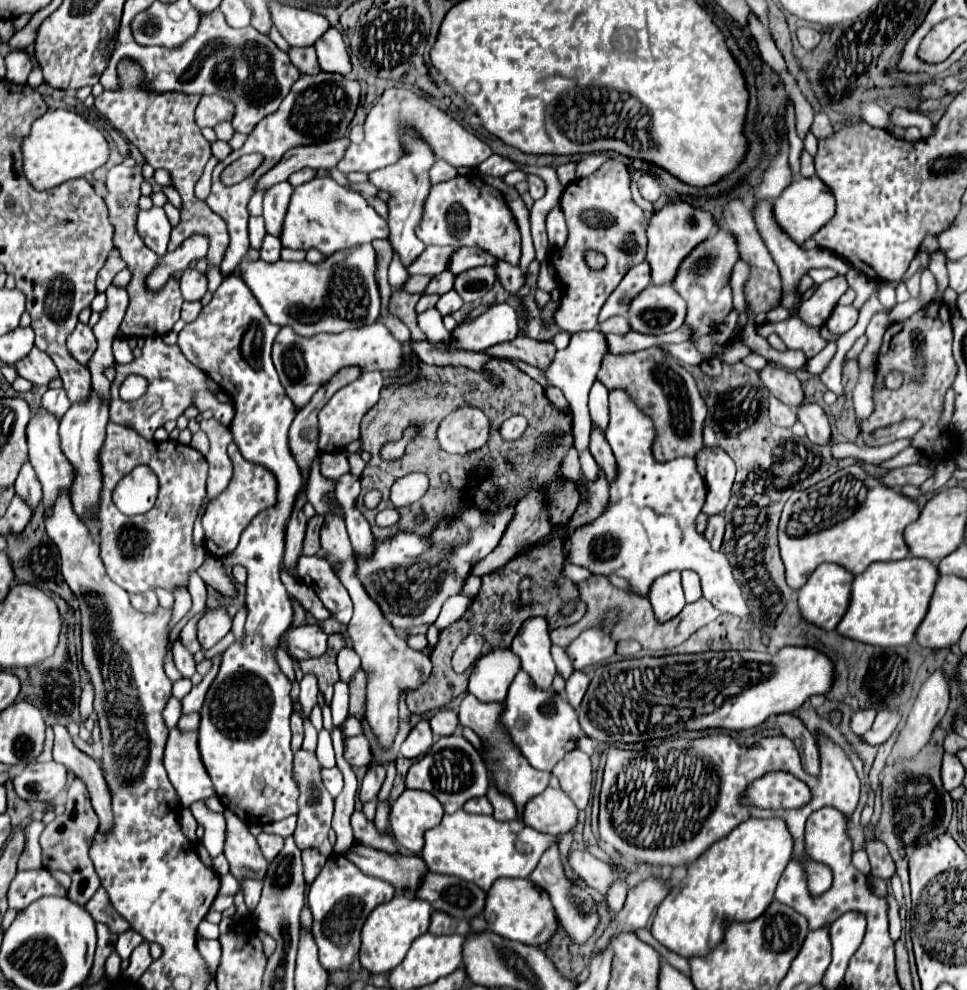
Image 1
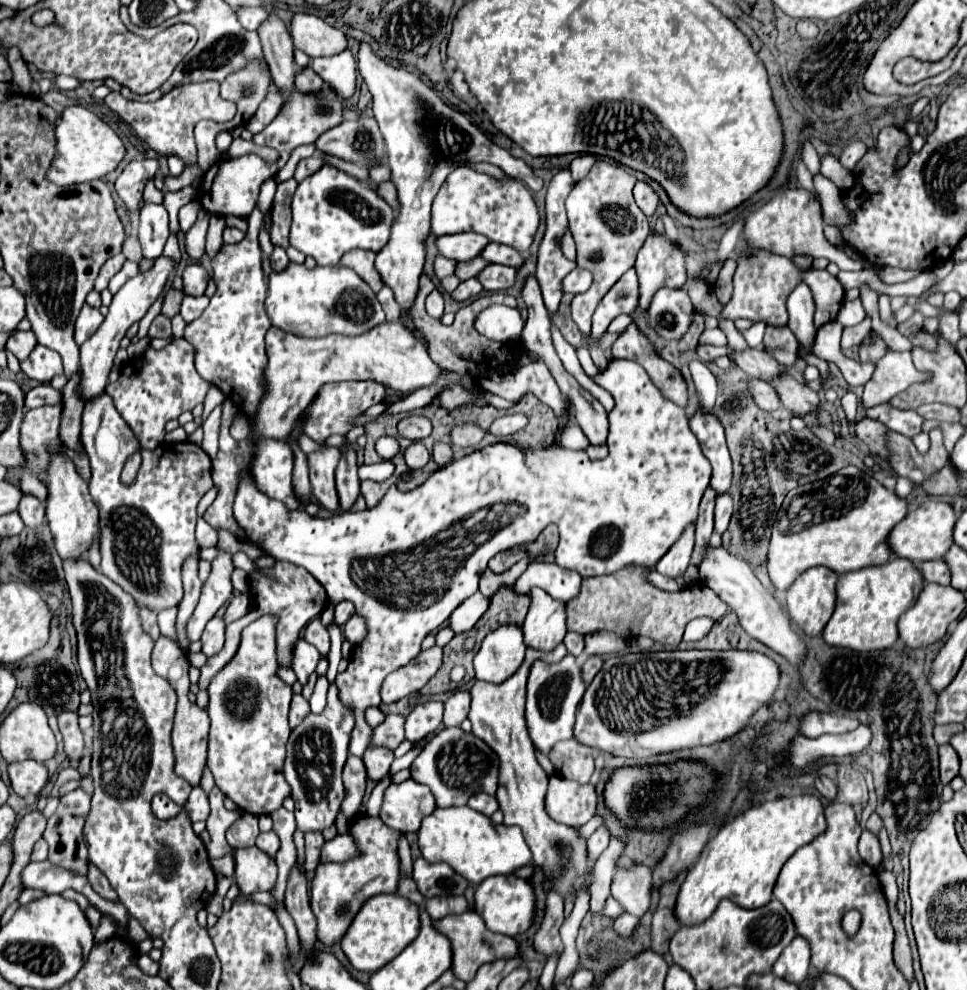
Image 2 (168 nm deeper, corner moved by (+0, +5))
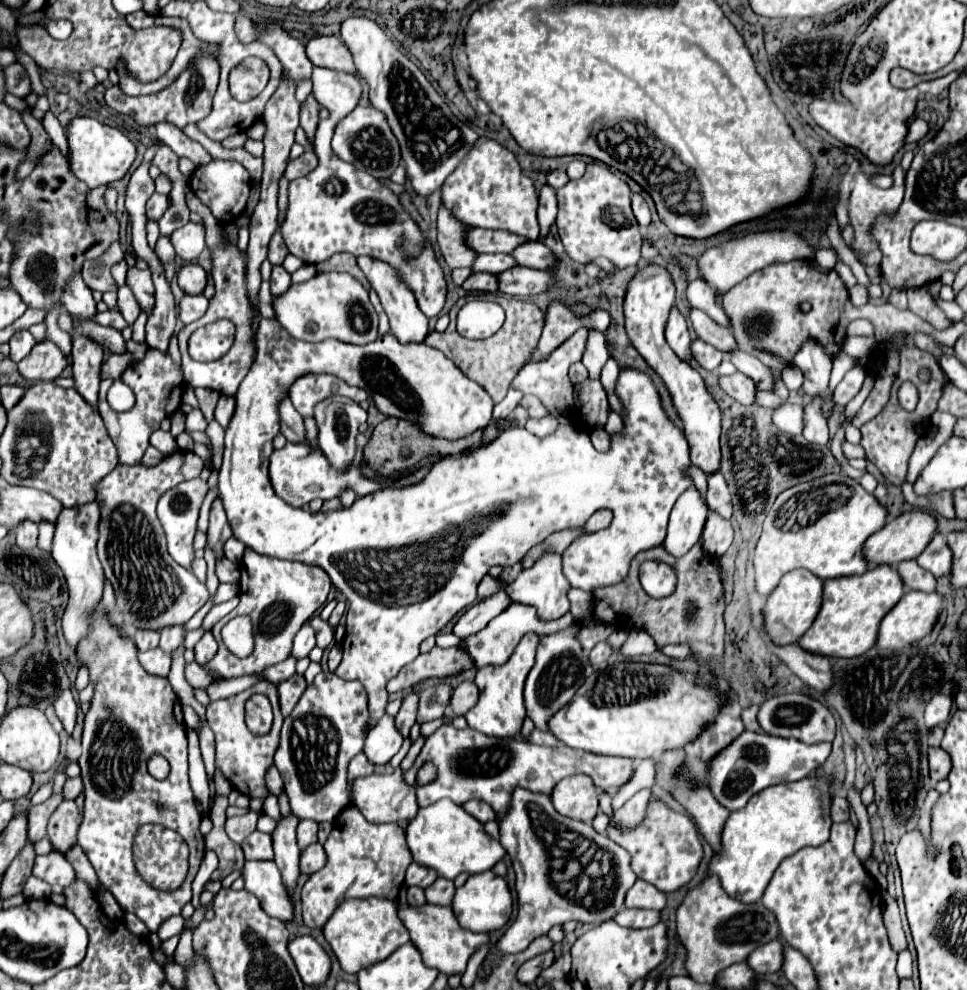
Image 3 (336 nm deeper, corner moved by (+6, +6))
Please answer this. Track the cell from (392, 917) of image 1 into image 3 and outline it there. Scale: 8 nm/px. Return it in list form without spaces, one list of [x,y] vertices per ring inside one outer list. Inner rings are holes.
[[[352,898],[340,904],[332,918],[322,928],[326,942],[336,954],[340,966],[348,974],[358,974],[368,964],[388,958],[396,948],[410,940],[406,926],[398,918],[396,904],[384,898]]]

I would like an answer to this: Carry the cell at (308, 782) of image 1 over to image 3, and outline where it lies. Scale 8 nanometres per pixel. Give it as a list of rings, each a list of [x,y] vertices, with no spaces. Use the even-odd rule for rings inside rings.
[[[324,670],[304,690],[292,714],[284,718],[274,764],[282,774],[292,812],[304,820],[332,822],[348,806],[348,762],[364,750],[368,734],[368,696],[360,682],[348,682]]]

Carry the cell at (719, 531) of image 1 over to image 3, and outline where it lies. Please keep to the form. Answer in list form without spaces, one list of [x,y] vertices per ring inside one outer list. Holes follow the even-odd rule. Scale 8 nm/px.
[[[722,472],[708,474],[708,492],[706,502],[712,512],[718,512],[724,518],[732,516],[732,502],[730,502],[730,490],[726,486],[726,480]]]

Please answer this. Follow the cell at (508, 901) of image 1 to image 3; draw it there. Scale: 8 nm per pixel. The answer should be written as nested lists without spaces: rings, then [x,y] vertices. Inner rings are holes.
[[[492,870],[482,874],[472,874],[464,886],[456,888],[456,900],[452,900],[452,910],[458,922],[472,932],[494,932],[500,930],[512,914],[512,894],[504,878],[496,876]]]

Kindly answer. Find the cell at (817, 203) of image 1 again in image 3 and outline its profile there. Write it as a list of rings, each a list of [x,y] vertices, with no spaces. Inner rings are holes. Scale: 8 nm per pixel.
[[[758,232],[758,234],[724,240],[722,244],[708,248],[698,258],[698,272],[700,278],[704,278],[704,282],[712,286],[716,296],[724,296],[732,286],[748,278],[752,272],[762,270],[774,262],[790,262],[794,258],[814,258],[814,250],[800,236],[790,232]]]

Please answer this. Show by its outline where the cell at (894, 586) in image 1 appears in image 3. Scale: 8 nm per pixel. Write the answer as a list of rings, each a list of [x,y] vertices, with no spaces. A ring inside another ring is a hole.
[[[874,566],[860,576],[842,576],[824,582],[822,608],[814,624],[796,642],[810,654],[828,658],[854,658],[862,656],[876,642],[880,620],[898,604],[904,594],[902,578],[892,566]]]

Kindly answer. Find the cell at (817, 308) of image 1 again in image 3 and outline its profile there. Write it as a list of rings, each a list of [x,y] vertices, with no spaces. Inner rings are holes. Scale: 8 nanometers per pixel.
[[[816,260],[778,262],[754,272],[724,294],[722,308],[730,318],[736,350],[772,352],[788,364],[792,364],[792,354],[798,352],[804,340],[816,340],[834,358],[842,350],[848,324],[864,316],[860,308],[852,306],[836,270],[826,270]],[[802,302],[810,302],[814,314],[800,312]]]

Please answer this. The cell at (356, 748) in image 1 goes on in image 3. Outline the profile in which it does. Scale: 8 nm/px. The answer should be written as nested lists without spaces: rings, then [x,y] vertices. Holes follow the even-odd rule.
[[[416,692],[408,694],[408,696],[404,698],[404,702],[402,702],[400,712],[396,714],[396,726],[398,726],[398,730],[402,732],[402,736],[408,736],[408,734],[410,734],[410,728],[412,728],[414,722],[416,722],[418,700],[420,700],[420,698],[418,698]]]

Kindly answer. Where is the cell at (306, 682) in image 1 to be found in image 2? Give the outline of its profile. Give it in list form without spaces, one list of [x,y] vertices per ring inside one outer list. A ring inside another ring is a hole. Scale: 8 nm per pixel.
[[[300,639],[298,645],[296,645],[292,669],[294,669],[294,673],[296,673],[296,677],[298,677],[298,681],[302,685],[308,683],[308,677],[316,671],[318,661],[320,661],[320,653],[314,649],[314,645],[310,645],[310,643]]]

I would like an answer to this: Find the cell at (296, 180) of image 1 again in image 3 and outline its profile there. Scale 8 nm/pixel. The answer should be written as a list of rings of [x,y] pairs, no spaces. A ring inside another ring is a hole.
[[[306,150],[300,158],[288,162],[286,172],[284,172],[284,178],[300,178],[300,176],[306,176],[308,172],[312,172],[316,168],[316,164],[318,164],[318,158],[316,158],[314,150]]]

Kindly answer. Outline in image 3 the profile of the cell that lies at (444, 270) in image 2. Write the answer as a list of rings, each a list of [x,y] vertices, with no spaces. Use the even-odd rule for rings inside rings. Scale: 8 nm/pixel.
[[[444,206],[438,210],[438,244],[442,250],[442,256],[450,268],[460,266],[472,266],[476,260],[476,250],[472,250],[466,244],[466,232],[470,228],[454,220],[452,212],[448,212]]]

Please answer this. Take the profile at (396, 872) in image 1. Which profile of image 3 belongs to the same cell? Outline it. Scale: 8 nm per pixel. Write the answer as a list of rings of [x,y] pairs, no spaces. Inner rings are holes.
[[[312,844],[308,846],[302,854],[300,854],[300,872],[302,874],[314,874],[316,870],[322,868],[322,864],[326,862],[326,854],[322,844]]]

